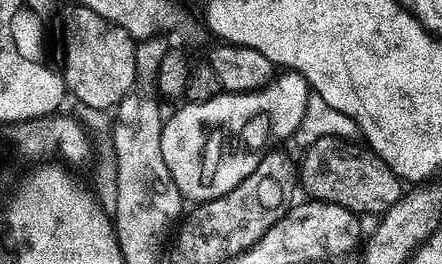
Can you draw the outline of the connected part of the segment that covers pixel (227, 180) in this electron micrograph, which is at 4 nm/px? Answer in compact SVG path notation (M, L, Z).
M284 70L256 92L224 92L219 96L211 96L209 100L185 103L185 108L178 109L172 117L169 115L163 121L161 130L162 162L166 164L170 178L174 180L183 199L188 202L216 200L234 190L238 182L254 174L258 162L269 150L283 145L280 144L283 140L288 142L293 139L306 113L309 93L306 78L297 72Z

